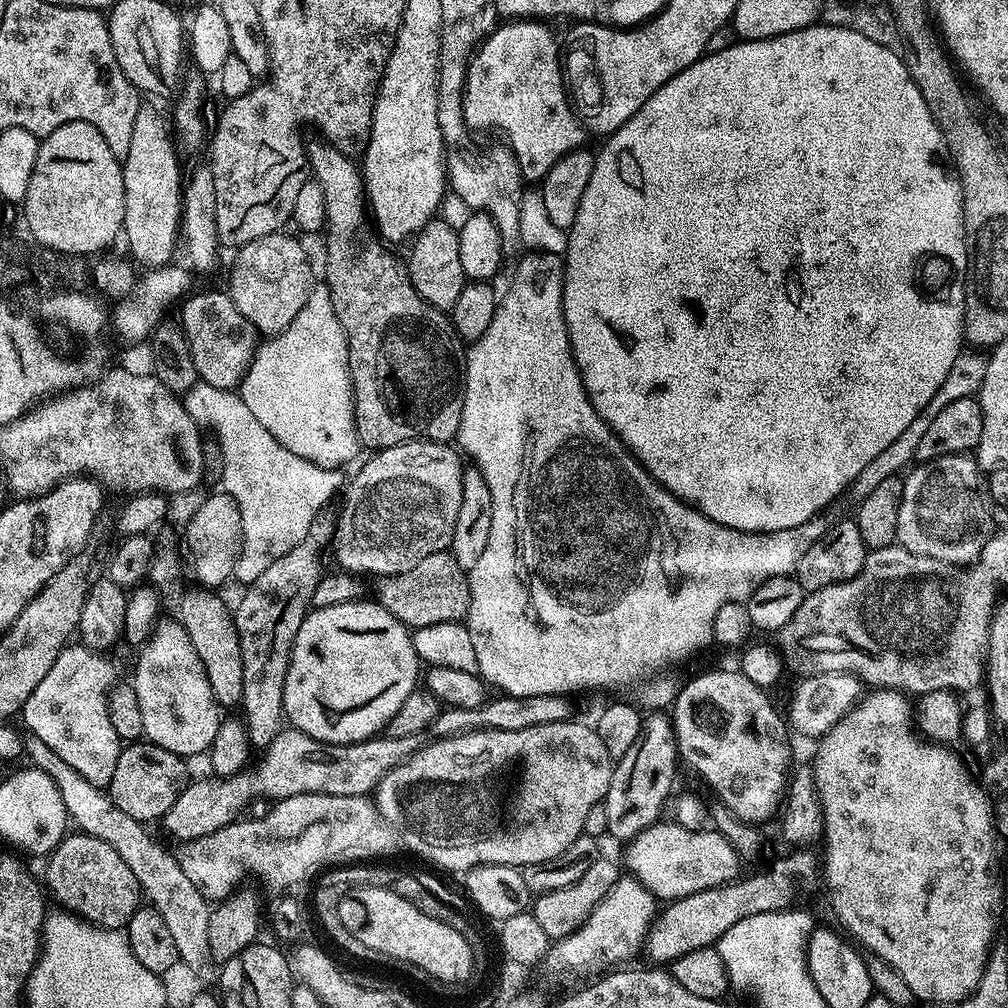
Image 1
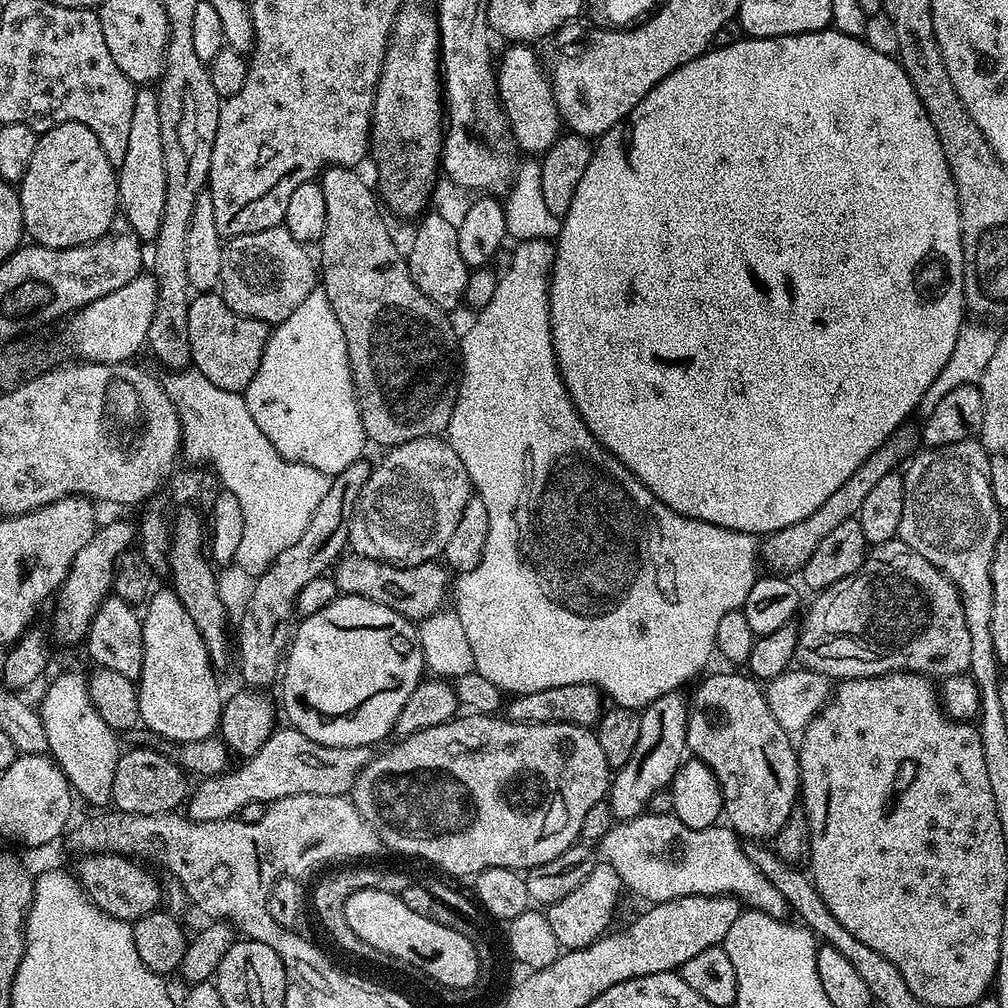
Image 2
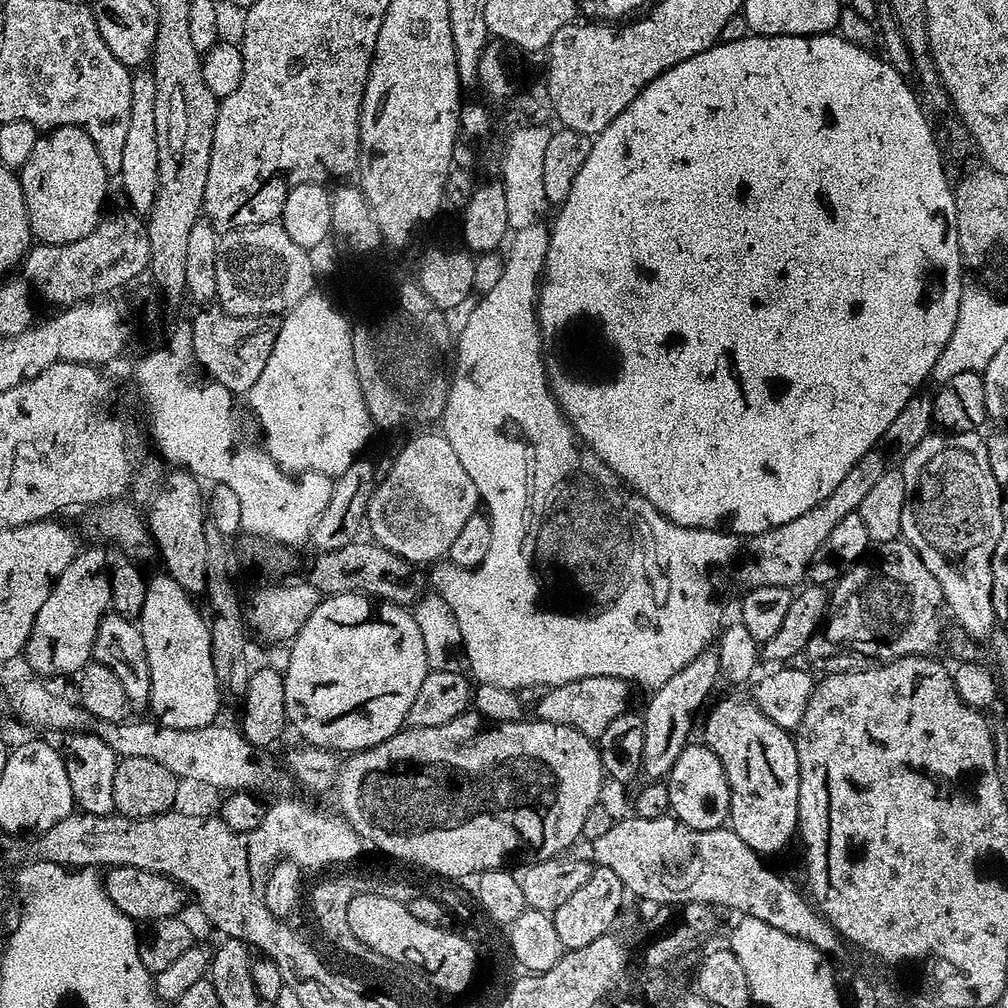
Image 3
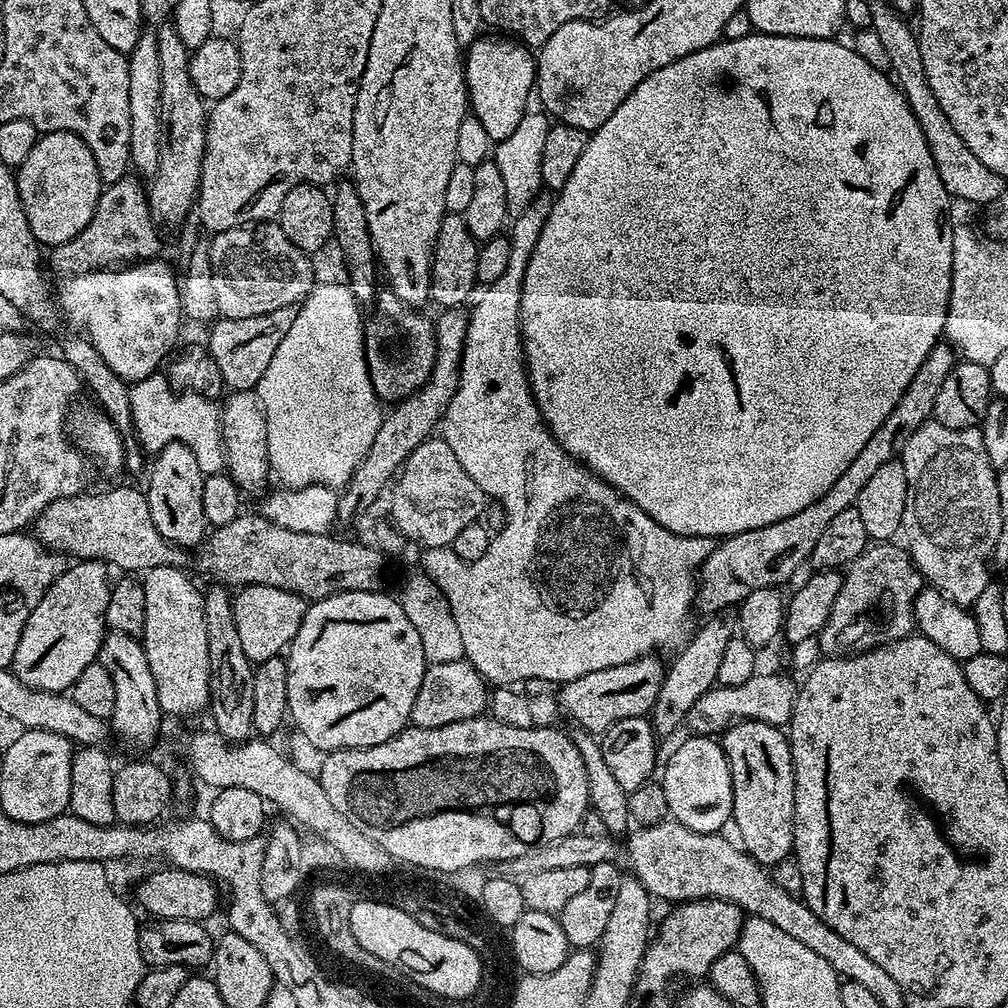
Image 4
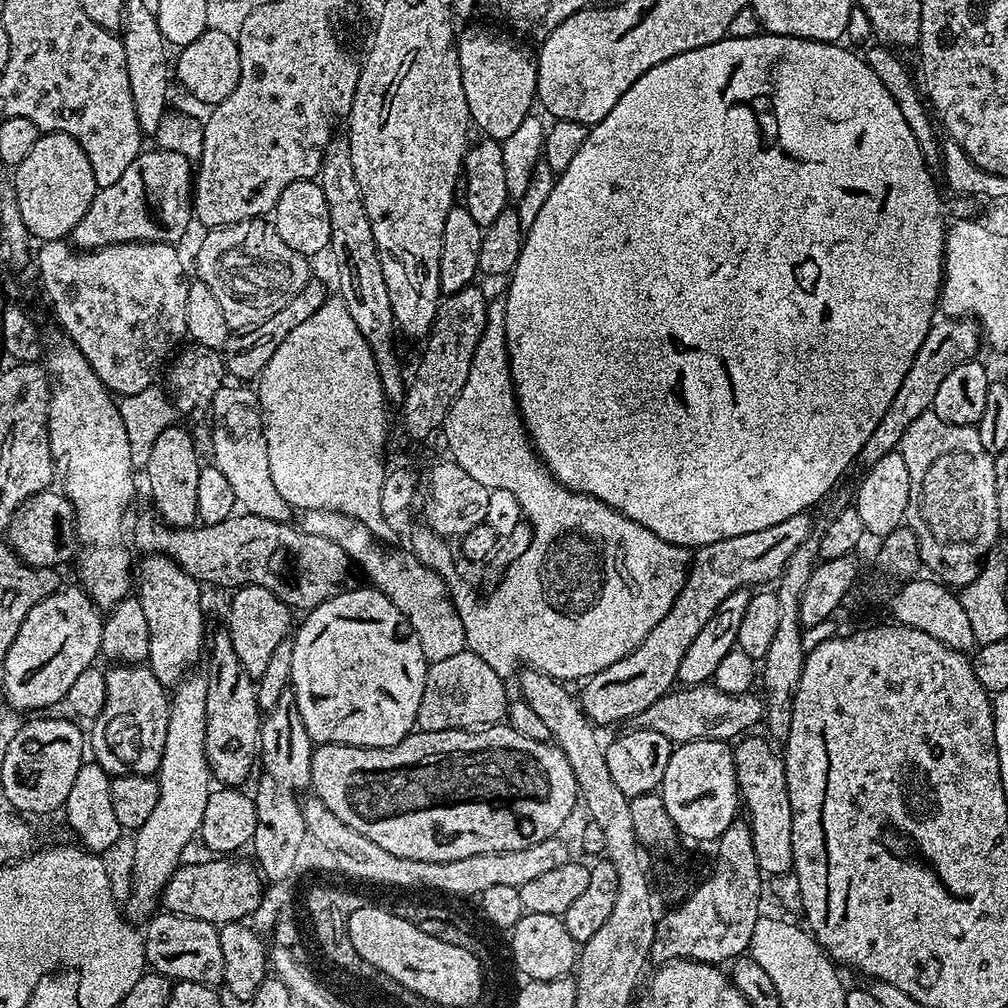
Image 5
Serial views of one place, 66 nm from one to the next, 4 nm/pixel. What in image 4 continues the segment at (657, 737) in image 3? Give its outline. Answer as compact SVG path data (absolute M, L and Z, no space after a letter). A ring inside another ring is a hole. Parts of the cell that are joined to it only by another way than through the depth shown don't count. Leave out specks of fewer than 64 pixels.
M725 610L719 614L712 614L708 620L689 640L684 648L684 653L673 664L667 665L664 674L664 685L656 699L656 705L652 707L650 719L652 727L661 737L668 736L679 724L683 725L688 719L688 711L711 688L717 687L718 666L722 663L726 646L737 639L738 616L735 611Z

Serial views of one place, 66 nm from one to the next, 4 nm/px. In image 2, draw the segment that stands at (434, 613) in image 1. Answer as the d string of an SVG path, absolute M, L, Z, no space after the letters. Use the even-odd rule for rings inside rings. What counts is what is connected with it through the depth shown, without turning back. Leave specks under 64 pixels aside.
M345 555L334 565L334 579L337 589L345 596L370 598L382 606L390 606L408 620L419 622L430 614L445 607L444 599L450 596L450 572L443 563L427 560L425 564L388 564L384 560L375 560L369 556Z

